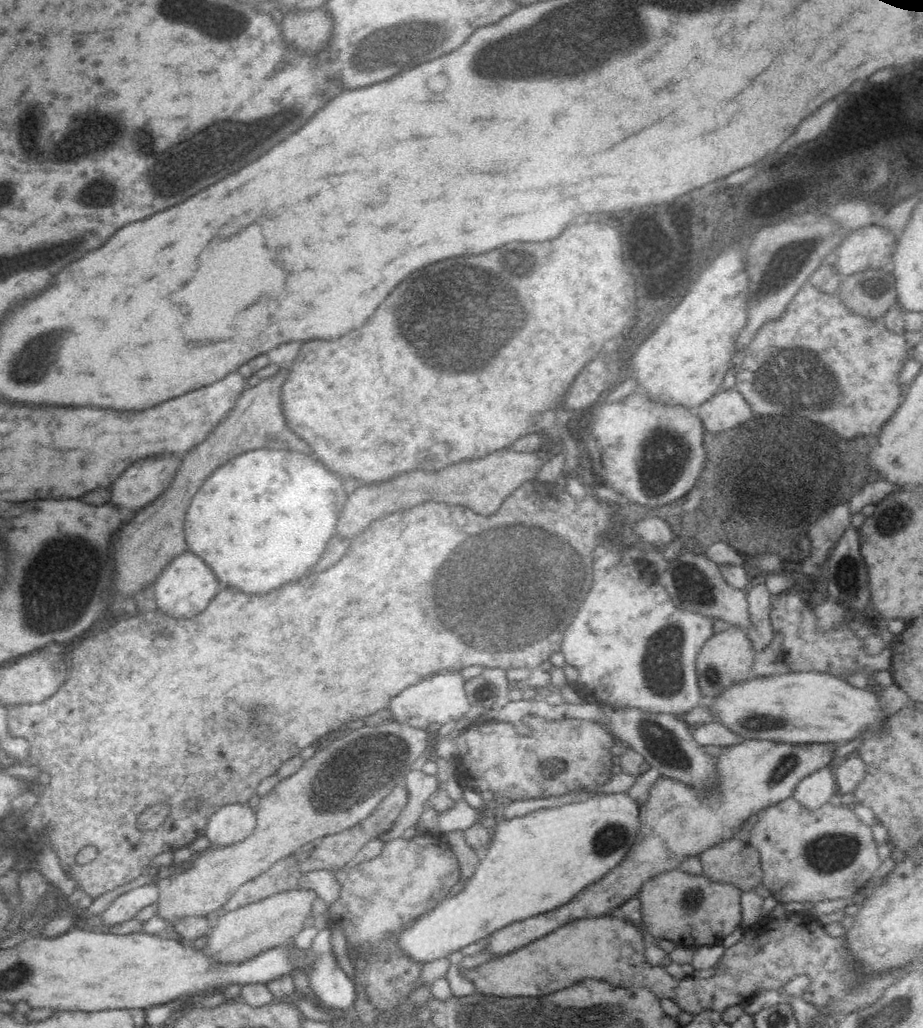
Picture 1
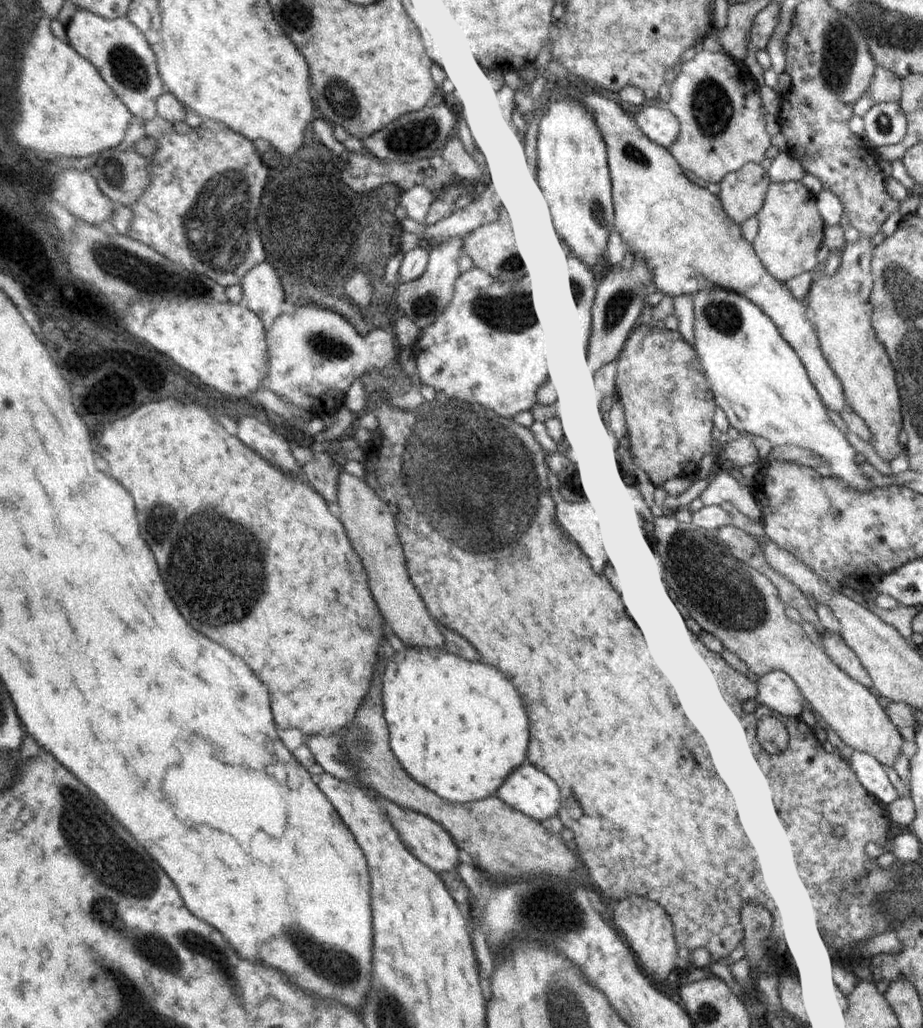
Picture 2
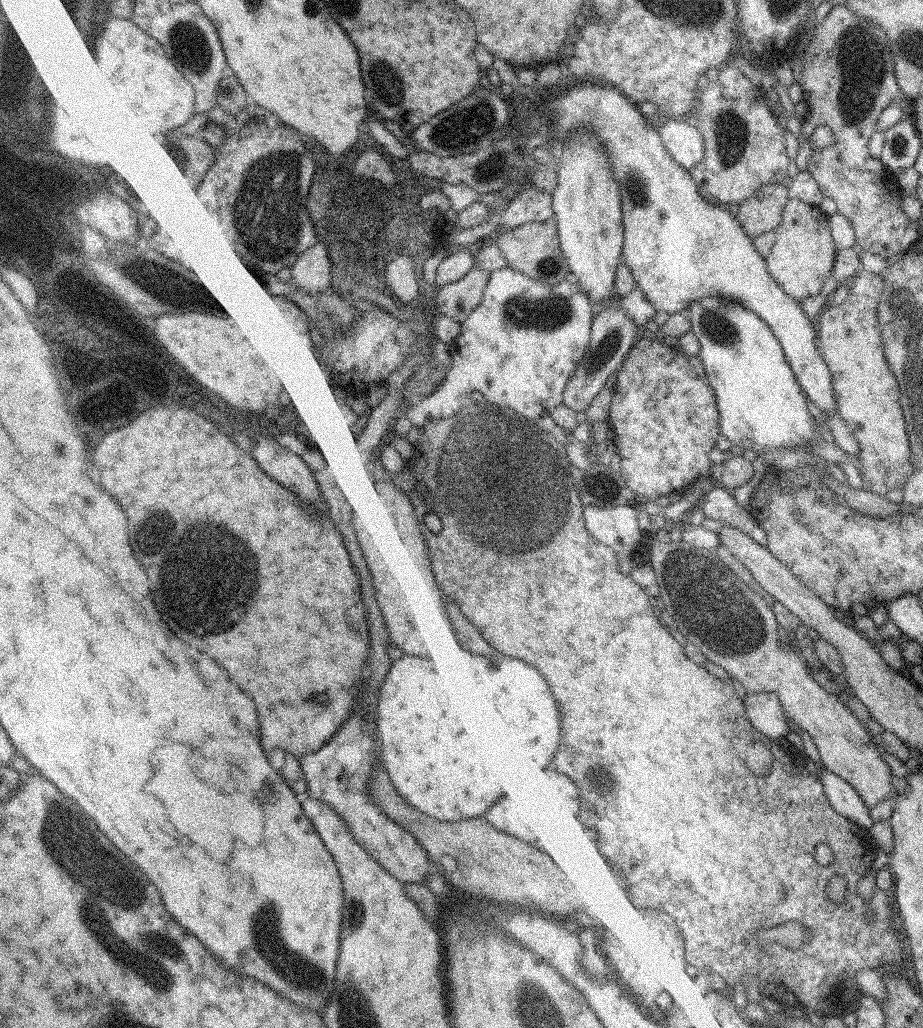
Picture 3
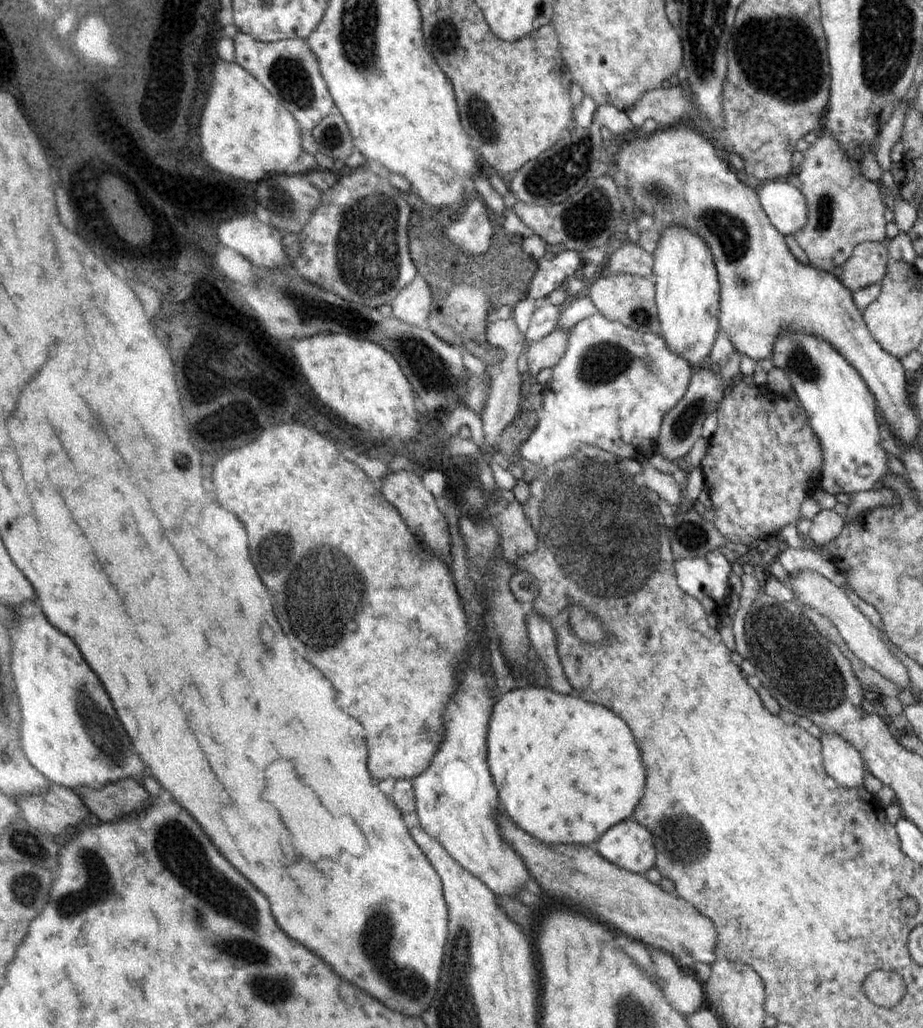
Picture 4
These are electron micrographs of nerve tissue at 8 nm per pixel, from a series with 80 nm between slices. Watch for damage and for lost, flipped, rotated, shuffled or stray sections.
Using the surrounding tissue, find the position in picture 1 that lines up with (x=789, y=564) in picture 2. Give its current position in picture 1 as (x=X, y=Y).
(x=360, y=853)

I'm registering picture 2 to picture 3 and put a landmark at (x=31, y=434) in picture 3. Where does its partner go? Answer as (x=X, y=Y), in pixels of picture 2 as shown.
(x=35, y=431)

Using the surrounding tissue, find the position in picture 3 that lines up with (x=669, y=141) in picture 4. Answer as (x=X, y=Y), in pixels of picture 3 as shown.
(x=575, y=87)

